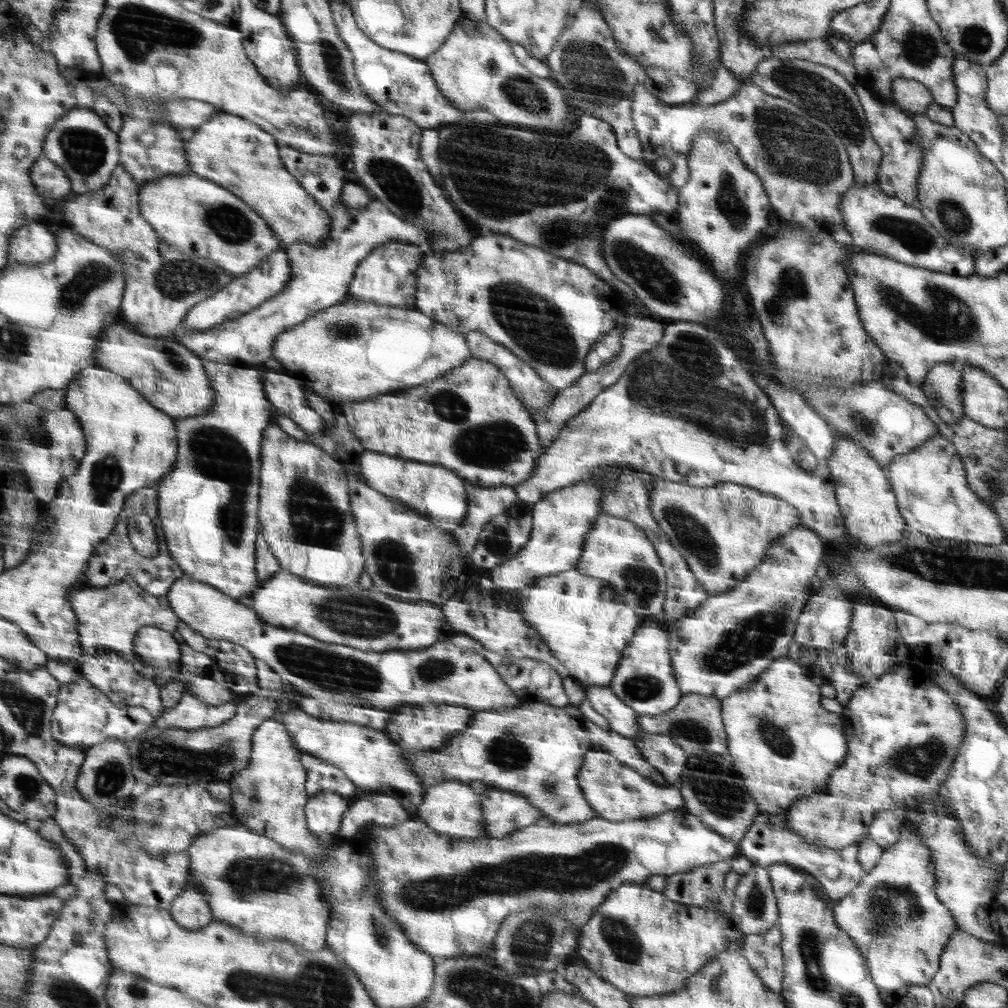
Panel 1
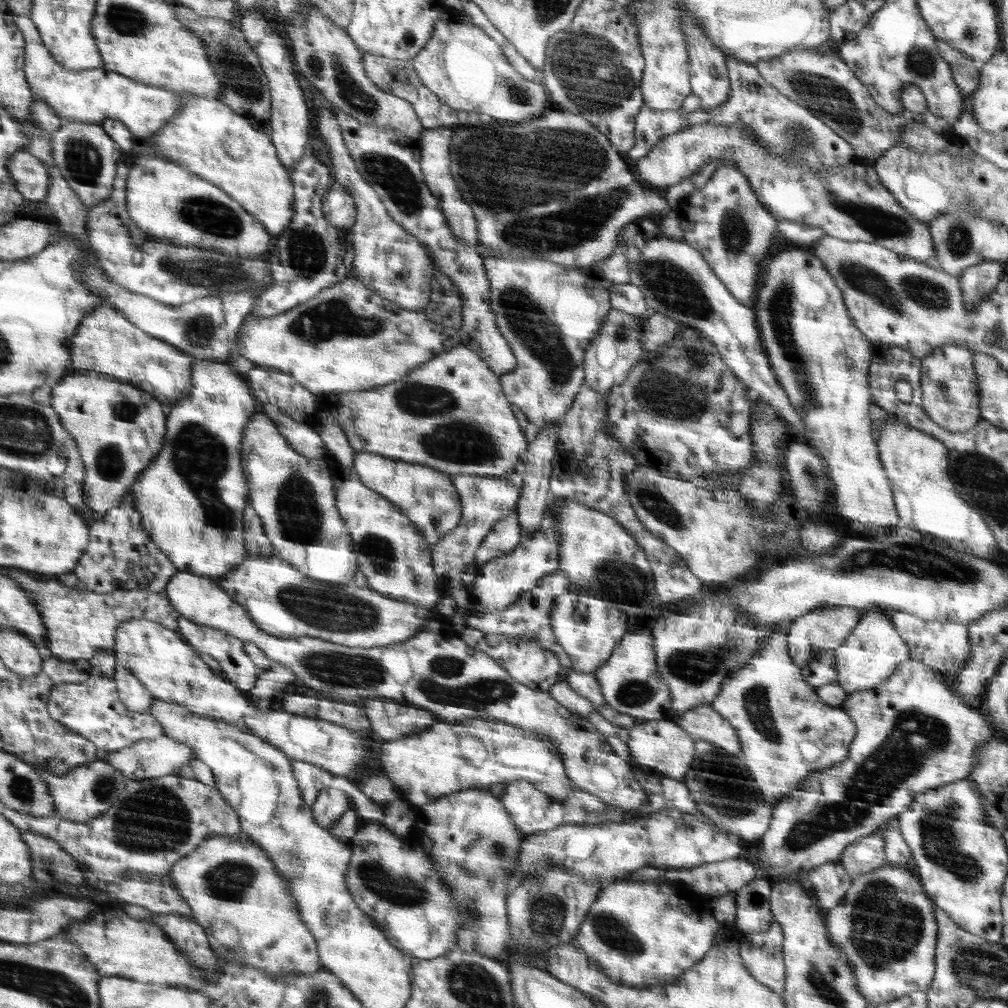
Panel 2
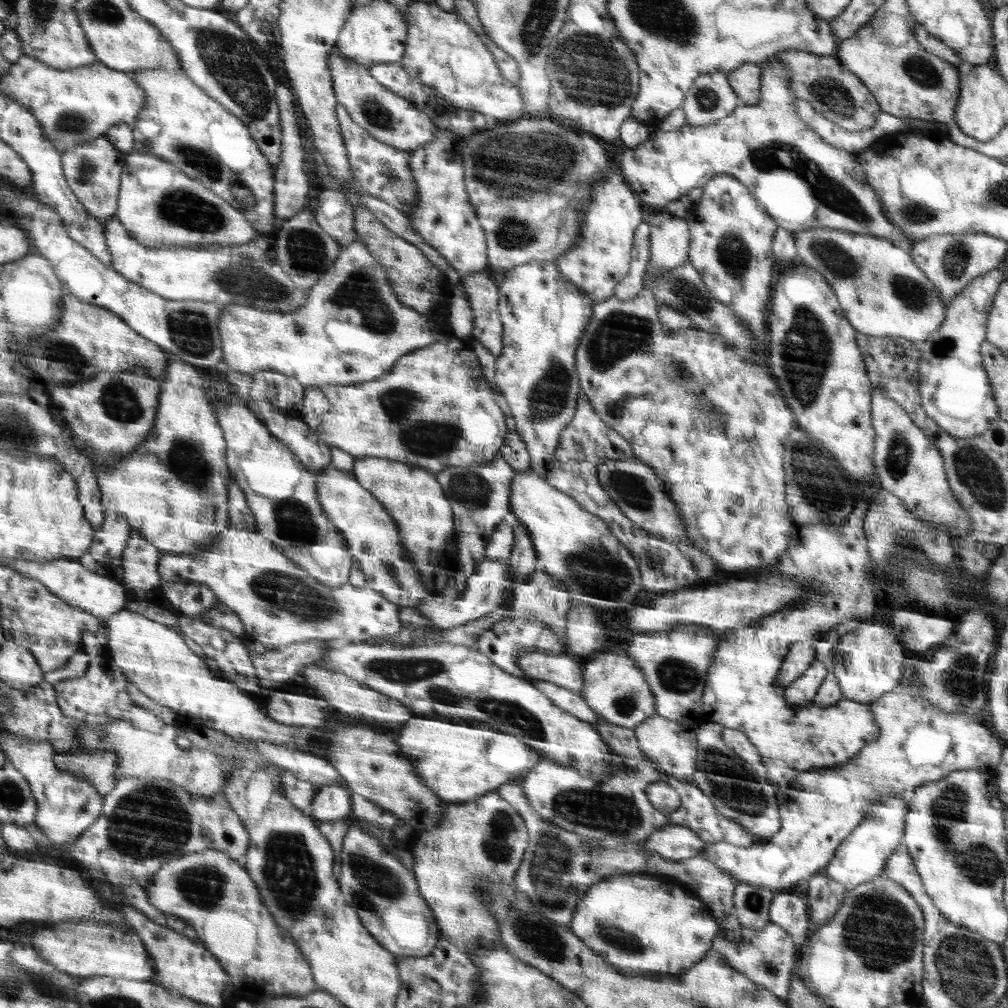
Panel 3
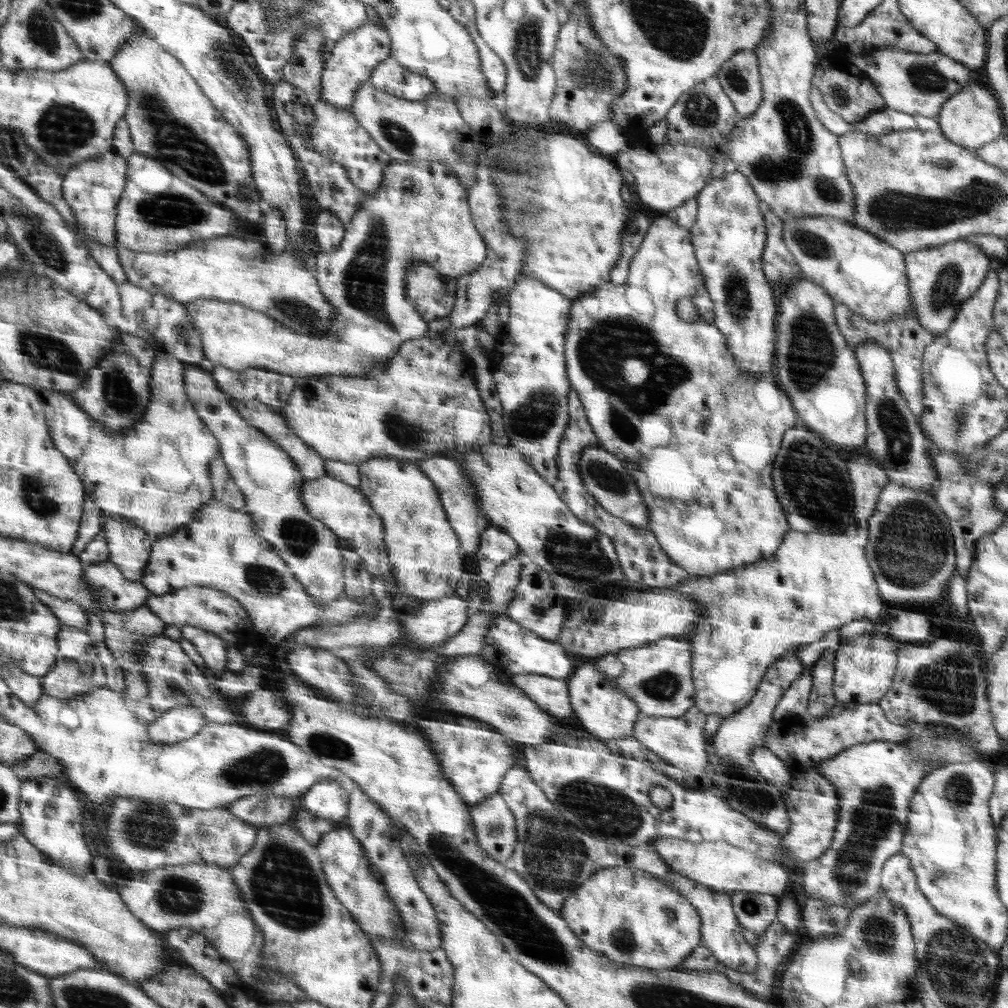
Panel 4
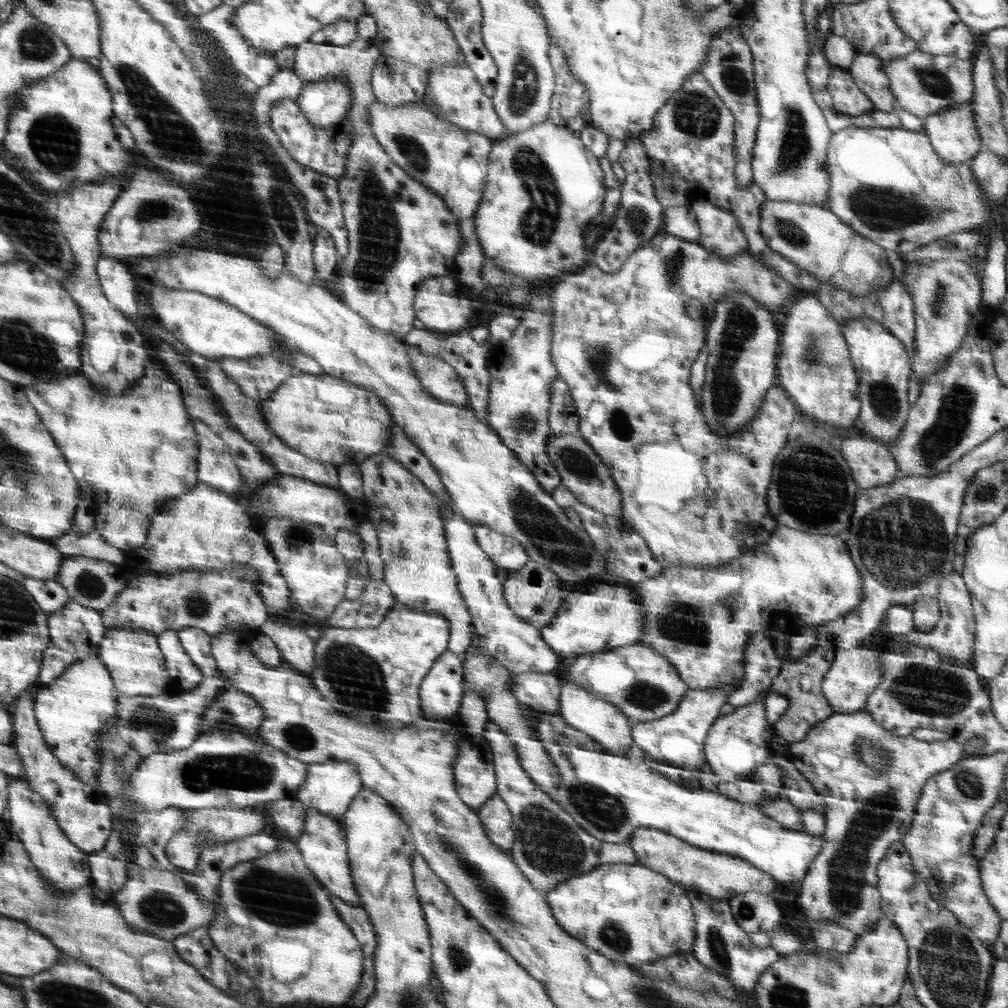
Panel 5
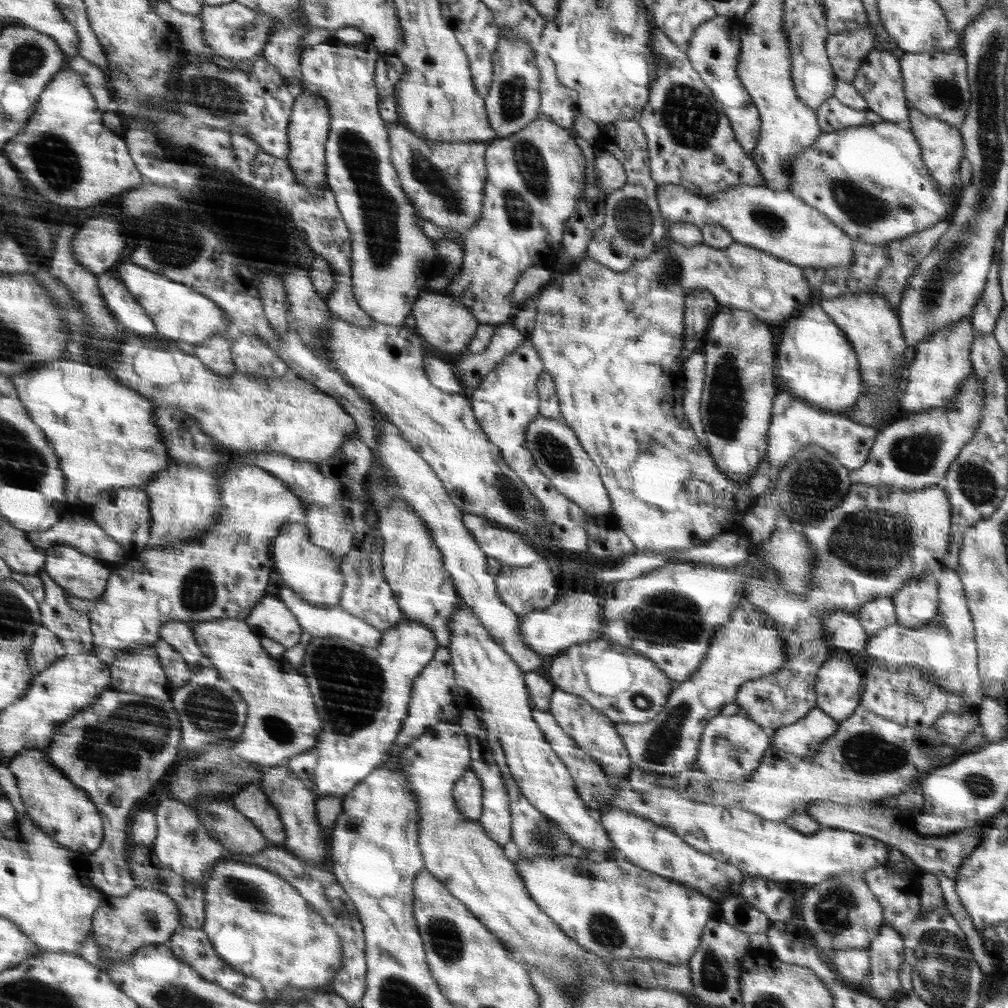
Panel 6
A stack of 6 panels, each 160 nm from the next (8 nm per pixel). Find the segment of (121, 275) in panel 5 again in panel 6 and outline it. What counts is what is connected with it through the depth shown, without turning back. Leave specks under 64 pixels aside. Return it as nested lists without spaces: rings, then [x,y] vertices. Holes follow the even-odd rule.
[[[107,270],[97,275],[101,294],[112,311],[114,318],[137,336],[153,335],[156,324],[149,314],[142,310],[136,298],[130,295],[129,288],[121,282],[116,270]]]

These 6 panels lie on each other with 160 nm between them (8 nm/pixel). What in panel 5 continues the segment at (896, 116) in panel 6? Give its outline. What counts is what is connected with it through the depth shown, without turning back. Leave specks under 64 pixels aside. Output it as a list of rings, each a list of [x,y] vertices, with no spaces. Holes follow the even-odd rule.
[[[862,54],[856,55],[850,74],[854,83],[873,102],[878,110],[890,111],[897,106],[894,93],[888,88],[888,76],[884,72],[885,64],[880,57]]]

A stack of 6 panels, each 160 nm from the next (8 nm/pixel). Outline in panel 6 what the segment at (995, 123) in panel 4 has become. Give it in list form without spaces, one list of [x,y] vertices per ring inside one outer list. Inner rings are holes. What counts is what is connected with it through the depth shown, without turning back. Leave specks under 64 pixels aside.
[[[907,105],[907,107],[909,108],[908,123],[921,142],[924,163],[932,173],[933,178],[940,183],[941,190],[949,192],[958,183],[958,168],[961,168],[961,162],[967,156],[962,131],[956,126],[950,126],[950,123],[944,119],[922,114],[922,111],[916,110],[912,105]]]

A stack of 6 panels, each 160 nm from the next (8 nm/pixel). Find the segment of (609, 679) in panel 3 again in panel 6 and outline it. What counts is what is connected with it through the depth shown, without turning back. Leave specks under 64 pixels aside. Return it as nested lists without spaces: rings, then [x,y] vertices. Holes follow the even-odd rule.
[[[555,689],[551,696],[549,711],[557,719],[560,725],[572,736],[577,745],[582,747],[590,755],[601,763],[609,774],[609,780],[617,777],[629,777],[632,770],[632,762],[628,748],[625,746],[624,739],[616,729],[616,723],[608,715],[598,710],[581,695],[570,694],[569,691]]]

